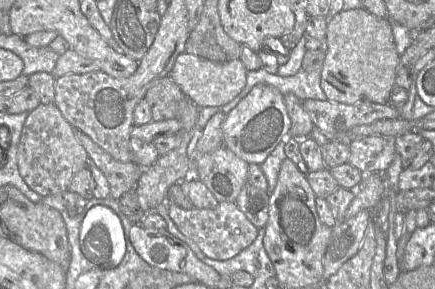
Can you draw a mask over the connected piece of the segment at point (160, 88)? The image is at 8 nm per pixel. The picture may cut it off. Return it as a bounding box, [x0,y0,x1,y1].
[145,77,185,121]

